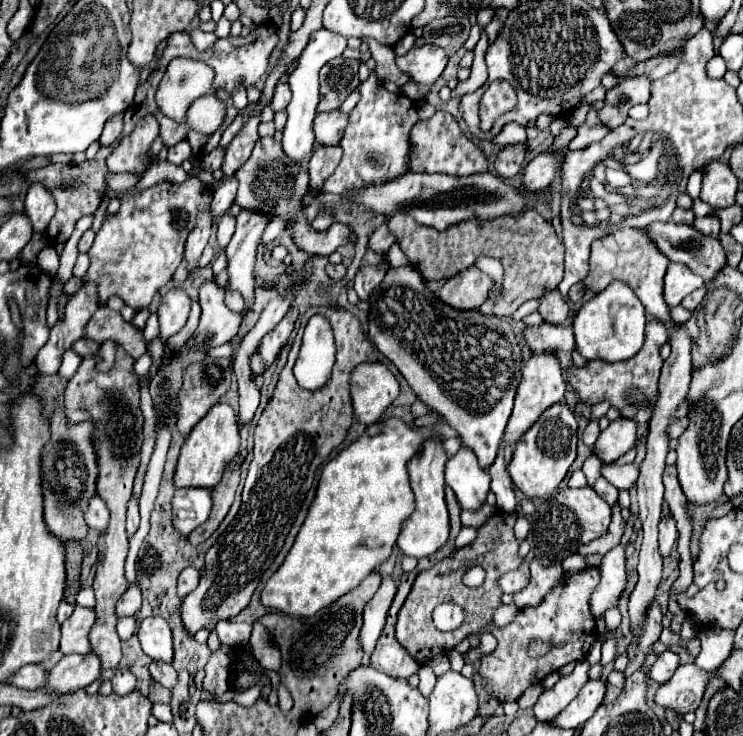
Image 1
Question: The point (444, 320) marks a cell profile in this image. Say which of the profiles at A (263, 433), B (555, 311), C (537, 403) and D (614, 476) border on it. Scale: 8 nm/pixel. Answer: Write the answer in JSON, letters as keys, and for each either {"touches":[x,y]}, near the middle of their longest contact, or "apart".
{"A":{"touches":[372,342]},"B":"apart","C":{"touches":[513,401]},"D":"apart"}

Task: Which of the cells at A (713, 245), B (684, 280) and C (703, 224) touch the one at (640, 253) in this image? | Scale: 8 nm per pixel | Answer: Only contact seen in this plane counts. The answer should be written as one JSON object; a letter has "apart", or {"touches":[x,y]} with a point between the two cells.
{"A":{"touches":[656,244]},"B":{"touches":[663,286]},"C":"apart"}

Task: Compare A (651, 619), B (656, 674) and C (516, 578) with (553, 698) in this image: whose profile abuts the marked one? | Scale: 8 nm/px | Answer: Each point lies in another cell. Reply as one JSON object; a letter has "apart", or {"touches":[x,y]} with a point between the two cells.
{"A":"apart","B":"apart","C":"apart"}

